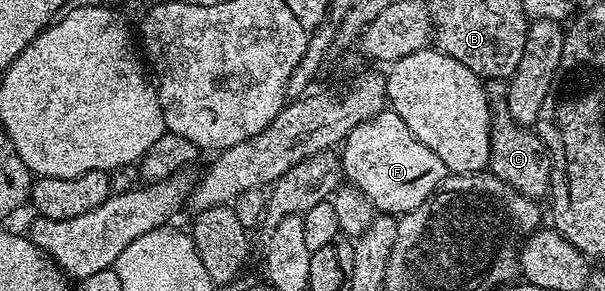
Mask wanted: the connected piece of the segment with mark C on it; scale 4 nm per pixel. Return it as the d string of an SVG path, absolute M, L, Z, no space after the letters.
M490 79L484 84L484 92L488 94L488 109L492 114L490 129L490 157L488 167L491 174L497 175L506 185L518 189L526 197L540 201L549 194L549 183L552 177L552 162L548 159L548 151L535 130L525 124L516 123L510 117L508 108L508 84L503 79Z

